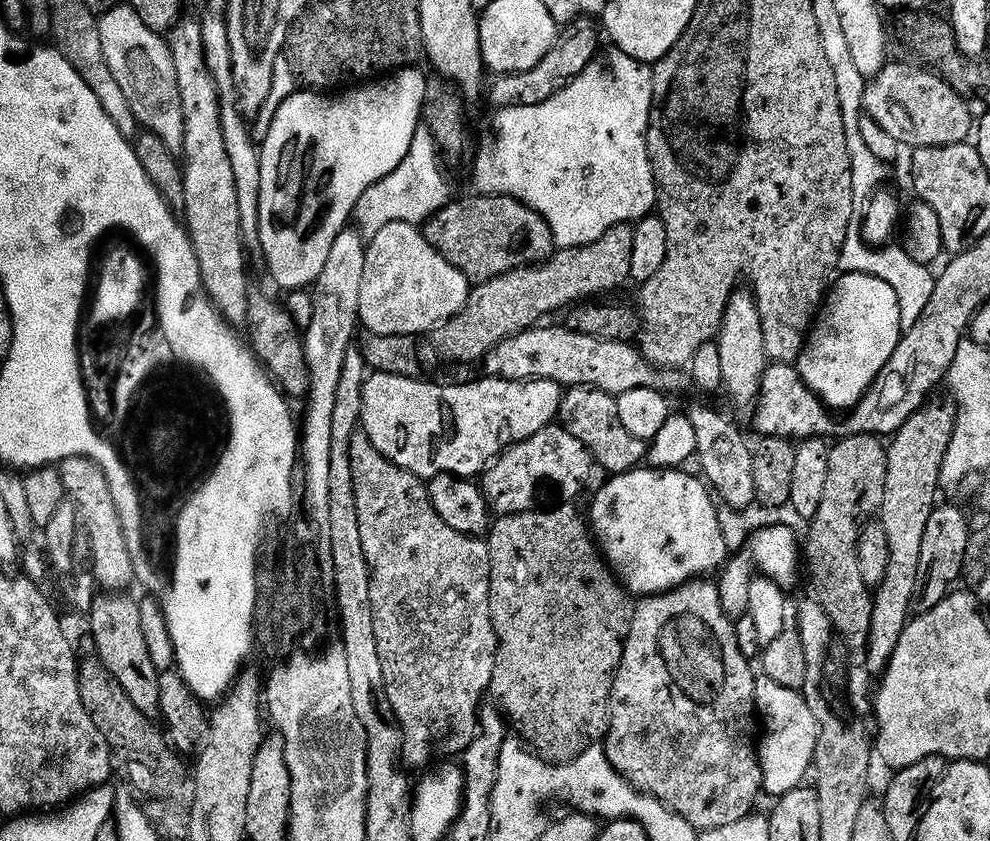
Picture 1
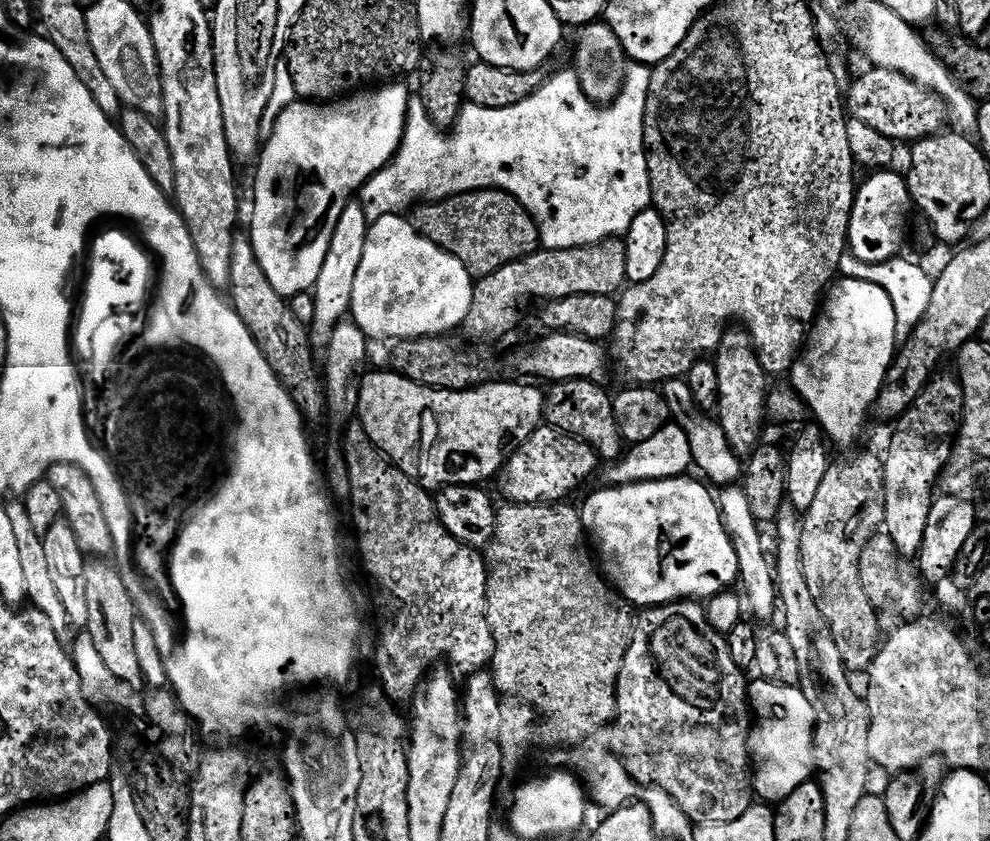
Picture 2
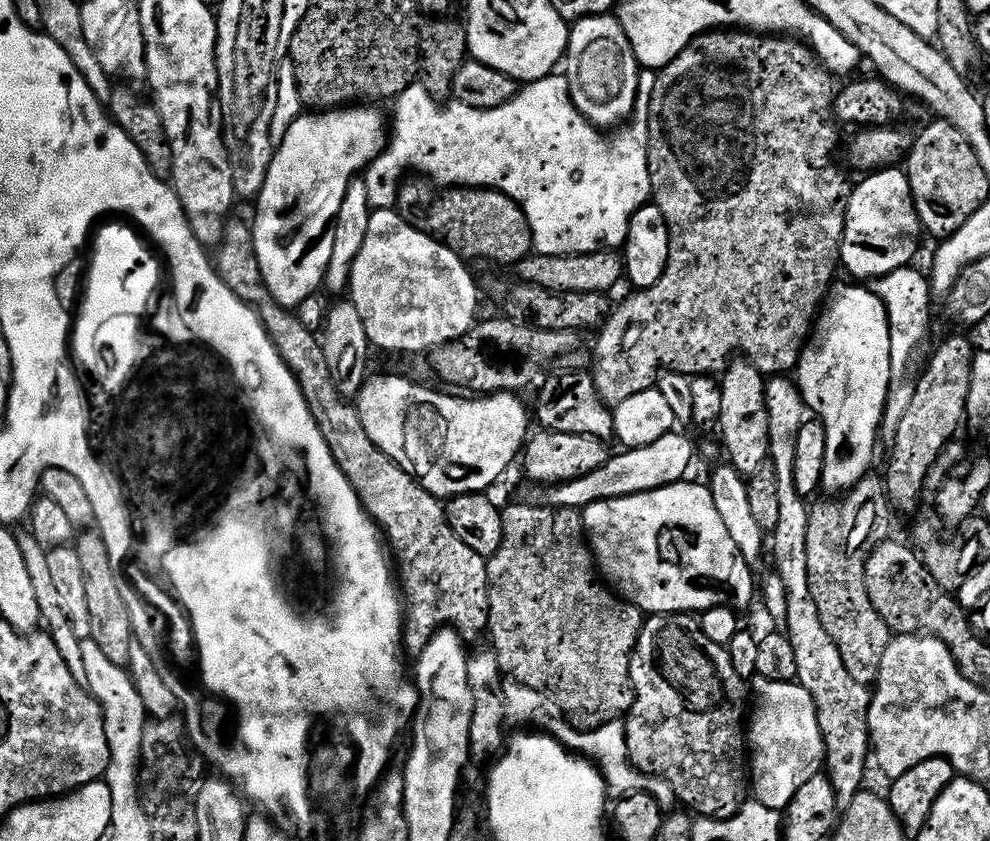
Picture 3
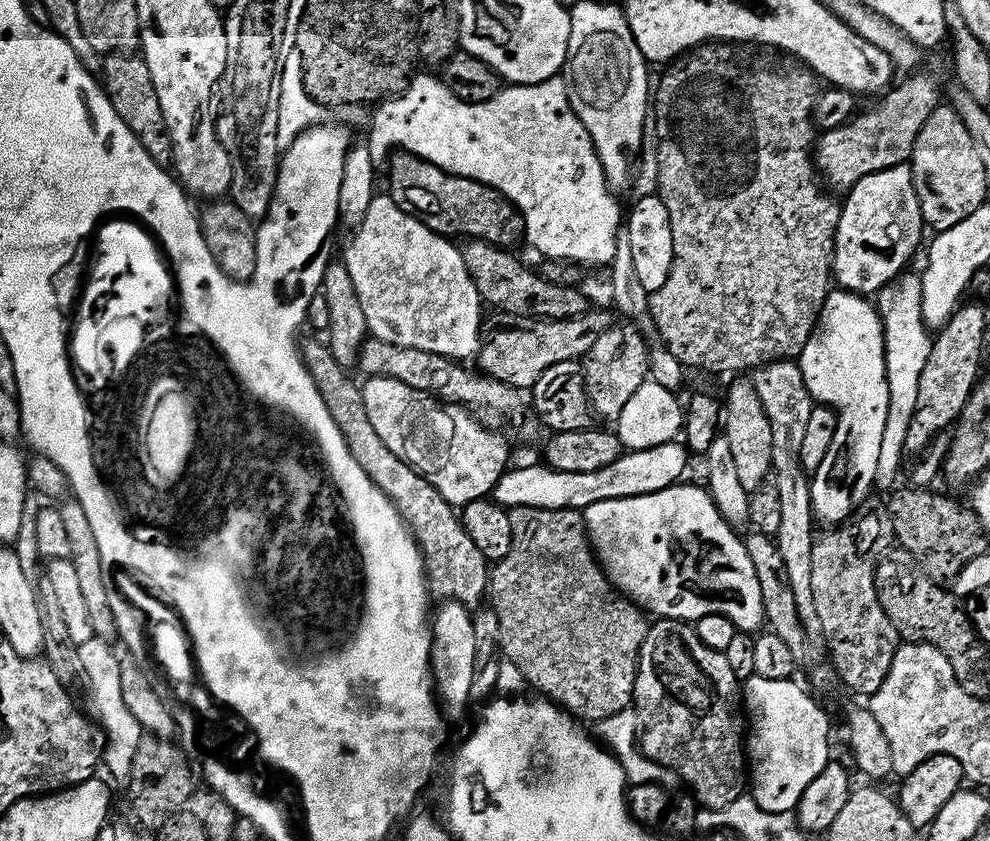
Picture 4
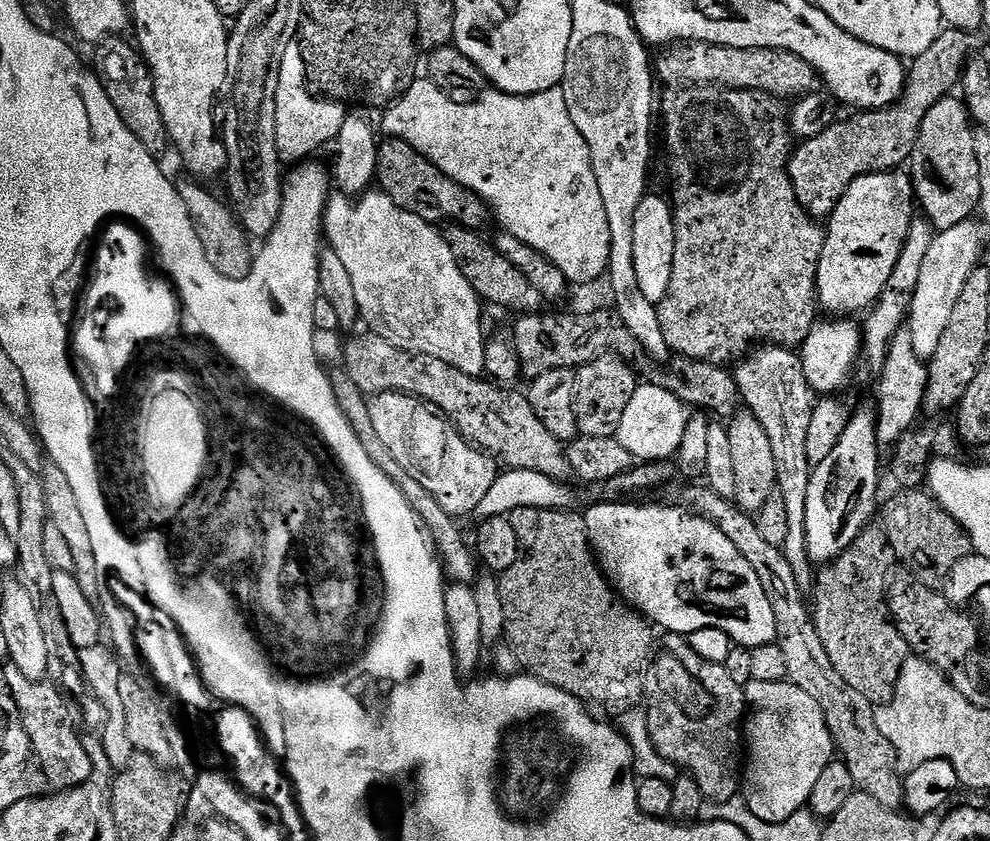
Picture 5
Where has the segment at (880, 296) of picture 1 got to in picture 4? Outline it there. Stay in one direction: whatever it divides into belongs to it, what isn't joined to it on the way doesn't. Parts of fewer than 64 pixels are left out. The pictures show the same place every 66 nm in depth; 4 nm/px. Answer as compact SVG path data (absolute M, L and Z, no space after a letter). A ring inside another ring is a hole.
M832 290L828 293L828 300L820 312L820 321L816 323L816 329L812 332L810 342L802 350L798 361L802 370L802 378L806 378L806 386L810 390L813 401L817 405L832 409L836 413L836 429L834 430L834 442L830 442L830 454L822 461L822 466L811 477L812 505L816 511L817 521L824 526L843 526L856 515L858 509L867 504L875 489L875 475L878 471L878 458L881 457L882 438L885 437L886 414L890 414L890 386L886 378L886 354L884 353L884 322L880 319L877 305L871 299L865 298L855 292Z

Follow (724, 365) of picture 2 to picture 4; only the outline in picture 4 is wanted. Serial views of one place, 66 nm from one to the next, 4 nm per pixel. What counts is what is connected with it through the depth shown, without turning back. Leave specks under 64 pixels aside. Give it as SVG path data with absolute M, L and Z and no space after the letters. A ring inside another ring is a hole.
M747 379L737 380L740 381L728 392L728 404L726 400L722 408L722 434L732 447L742 487L751 494L773 475L774 434L770 431L770 418L766 418L766 410L758 402L756 387Z

